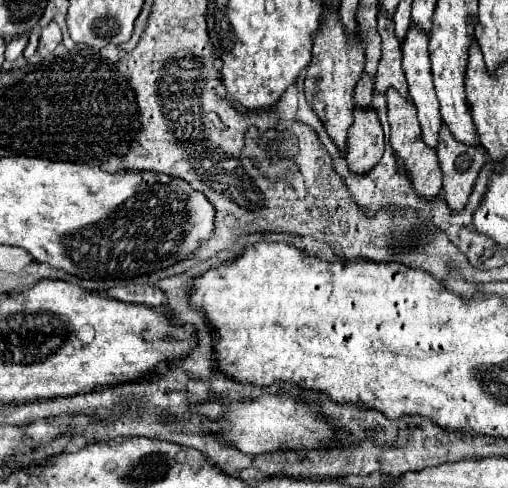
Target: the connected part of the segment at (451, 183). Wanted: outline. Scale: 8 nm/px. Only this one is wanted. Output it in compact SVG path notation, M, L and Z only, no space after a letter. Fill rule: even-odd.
M443 124L437 156L443 172L443 200L453 212L461 212L469 200L481 166L487 162L487 152L483 146L457 142Z

